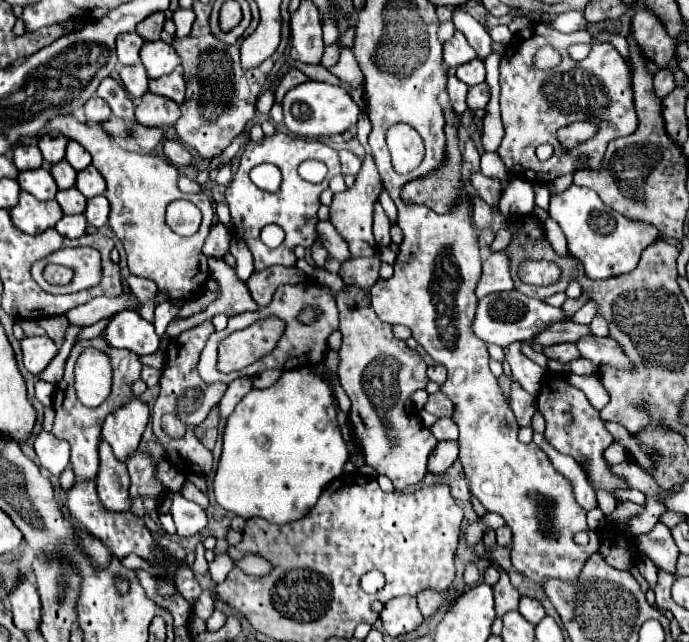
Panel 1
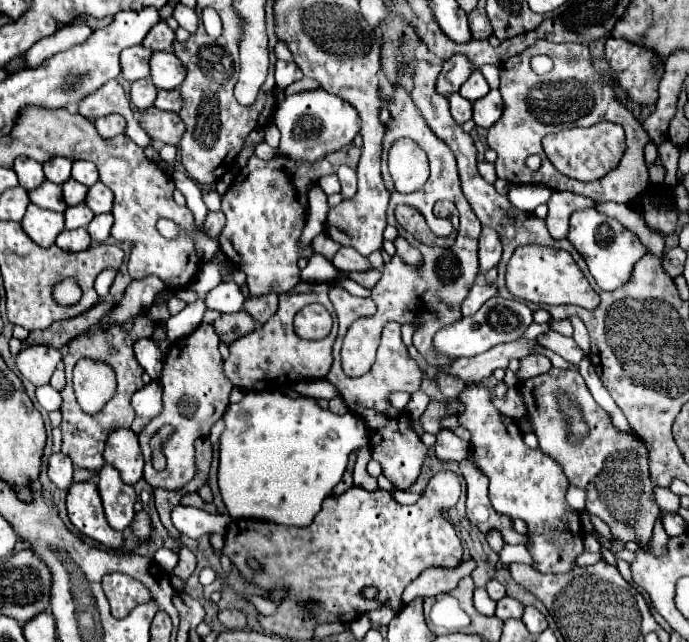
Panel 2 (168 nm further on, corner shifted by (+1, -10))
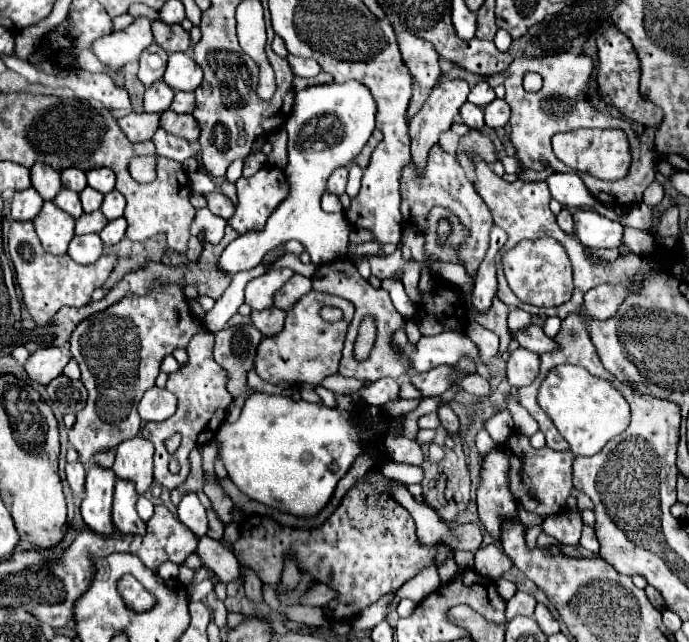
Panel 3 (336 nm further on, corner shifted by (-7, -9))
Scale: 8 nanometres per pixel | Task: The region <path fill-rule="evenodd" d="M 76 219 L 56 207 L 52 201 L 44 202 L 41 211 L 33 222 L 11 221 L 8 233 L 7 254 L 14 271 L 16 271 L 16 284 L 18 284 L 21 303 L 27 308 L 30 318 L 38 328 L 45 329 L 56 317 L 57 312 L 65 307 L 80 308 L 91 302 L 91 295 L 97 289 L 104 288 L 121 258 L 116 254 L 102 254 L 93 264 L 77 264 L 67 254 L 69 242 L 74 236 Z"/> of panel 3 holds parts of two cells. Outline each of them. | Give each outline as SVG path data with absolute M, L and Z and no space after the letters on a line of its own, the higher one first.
M49 201L43 203L32 223L45 251L55 256L67 254L76 219Z
M11 221L10 225L7 254L16 271L15 280L21 303L38 328L45 329L62 308L80 308L89 304L93 292L104 288L121 260L116 254L102 254L93 264L77 264L68 254L55 256L45 251L31 221Z

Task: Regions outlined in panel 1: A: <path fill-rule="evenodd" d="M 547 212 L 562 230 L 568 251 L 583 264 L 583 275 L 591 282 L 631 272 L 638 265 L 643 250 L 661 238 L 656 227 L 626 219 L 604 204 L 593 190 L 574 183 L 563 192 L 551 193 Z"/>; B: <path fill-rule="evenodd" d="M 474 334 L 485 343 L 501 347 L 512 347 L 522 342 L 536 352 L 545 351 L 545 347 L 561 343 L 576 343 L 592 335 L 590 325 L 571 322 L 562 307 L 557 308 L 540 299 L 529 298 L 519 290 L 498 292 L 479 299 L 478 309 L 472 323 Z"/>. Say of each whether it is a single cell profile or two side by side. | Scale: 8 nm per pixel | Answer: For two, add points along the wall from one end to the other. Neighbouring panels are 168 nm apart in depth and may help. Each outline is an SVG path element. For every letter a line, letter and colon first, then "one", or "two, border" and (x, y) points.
A: one
B: two, border (570, 322), (557, 322), (547, 330), (544, 330), (535, 340), (545, 346)

